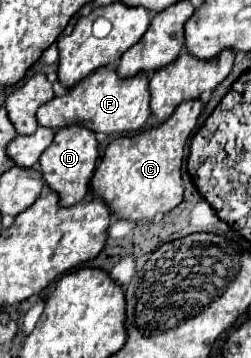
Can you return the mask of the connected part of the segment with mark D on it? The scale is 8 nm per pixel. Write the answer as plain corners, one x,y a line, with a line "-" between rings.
69,125
55,131
53,143
45,149
45,153
39,159
39,171
43,173
45,183
59,193
61,205
69,207
73,203
83,201
83,197
89,193
97,159
99,159
99,143
95,133
81,125

